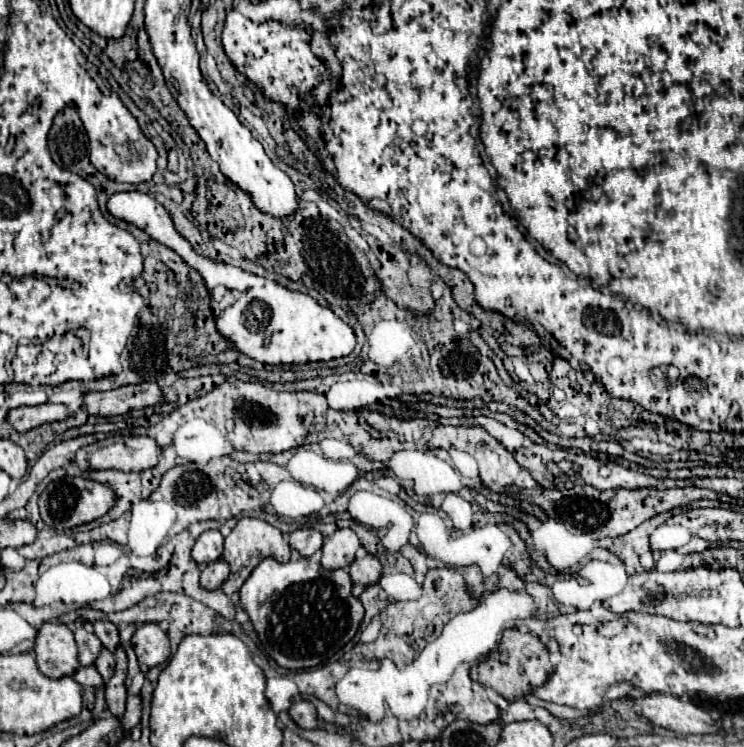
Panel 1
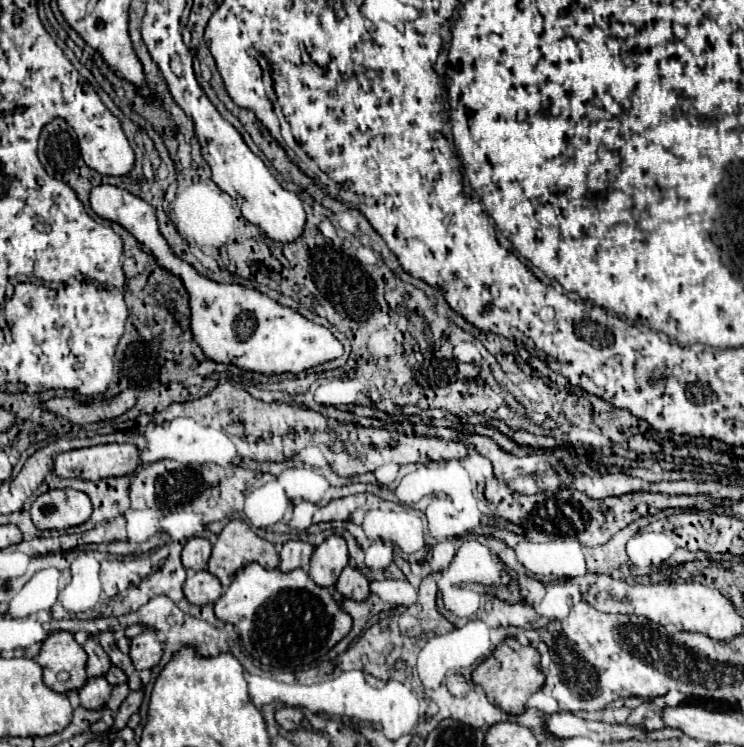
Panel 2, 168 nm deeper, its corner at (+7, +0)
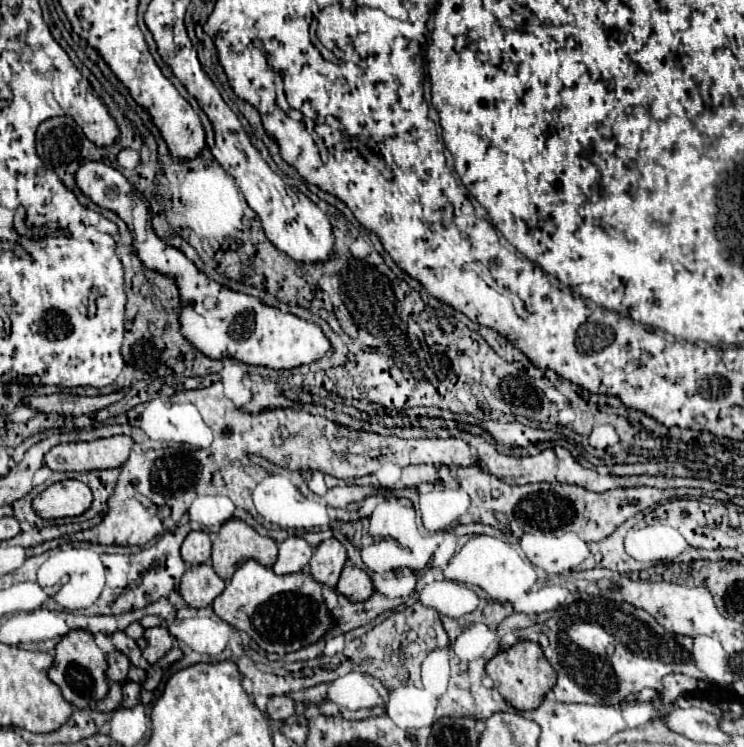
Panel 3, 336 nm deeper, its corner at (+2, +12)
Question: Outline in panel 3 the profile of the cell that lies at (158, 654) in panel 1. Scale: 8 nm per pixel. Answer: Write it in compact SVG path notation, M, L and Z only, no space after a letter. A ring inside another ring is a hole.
M159 626L159 628L149 628L145 632L145 636L141 636L137 640L141 652L143 652L143 658L149 662L149 664L155 664L157 660L161 660L173 646L173 636L169 634L169 630L165 626Z

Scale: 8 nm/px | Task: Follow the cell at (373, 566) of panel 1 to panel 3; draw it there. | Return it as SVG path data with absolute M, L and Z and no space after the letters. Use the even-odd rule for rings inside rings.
M345 566L337 584L337 592L349 602L365 602L373 594L373 582L365 570L357 566Z

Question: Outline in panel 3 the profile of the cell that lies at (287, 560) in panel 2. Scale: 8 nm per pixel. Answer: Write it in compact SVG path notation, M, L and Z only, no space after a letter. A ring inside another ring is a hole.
M291 536L279 544L279 558L273 564L273 572L279 576L301 572L309 564L311 556L313 556L313 548L303 538Z

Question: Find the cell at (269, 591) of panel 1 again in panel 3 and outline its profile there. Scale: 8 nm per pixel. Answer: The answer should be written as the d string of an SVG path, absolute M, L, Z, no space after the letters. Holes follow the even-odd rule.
M247 560L213 600L213 612L233 628L247 632L265 652L287 654L317 642L333 626L321 590L323 586L305 572L277 576L271 568Z

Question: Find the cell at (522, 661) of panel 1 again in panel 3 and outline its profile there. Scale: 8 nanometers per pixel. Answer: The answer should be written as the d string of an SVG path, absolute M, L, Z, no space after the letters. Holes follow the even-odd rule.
M529 640L517 642L509 650L499 652L493 660L487 662L485 666L487 676L493 680L493 688L515 708L515 710L533 710L537 708L545 694L555 686L557 674L549 666L549 662L543 656L543 650L539 644L533 644Z

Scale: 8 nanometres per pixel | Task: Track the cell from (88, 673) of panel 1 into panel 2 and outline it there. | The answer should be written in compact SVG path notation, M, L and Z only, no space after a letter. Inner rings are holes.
M100 676L100 678L88 678L88 682L80 688L80 704L84 708L102 708L110 696L112 686Z

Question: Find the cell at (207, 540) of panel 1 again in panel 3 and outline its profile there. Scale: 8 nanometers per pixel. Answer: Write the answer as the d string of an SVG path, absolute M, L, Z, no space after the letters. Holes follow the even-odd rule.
M191 532L191 534L187 534L187 538L181 546L181 558L189 566L207 564L209 558L211 558L209 532Z

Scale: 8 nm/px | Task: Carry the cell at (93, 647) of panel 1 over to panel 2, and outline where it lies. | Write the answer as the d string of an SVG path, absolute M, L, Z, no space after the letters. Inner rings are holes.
M88 638L84 644L82 644L84 652L88 654L88 662L86 662L86 674L92 678L92 676L104 676L104 672L108 672L110 668L110 660L106 656L106 652L102 650L102 646L94 640L94 638Z

